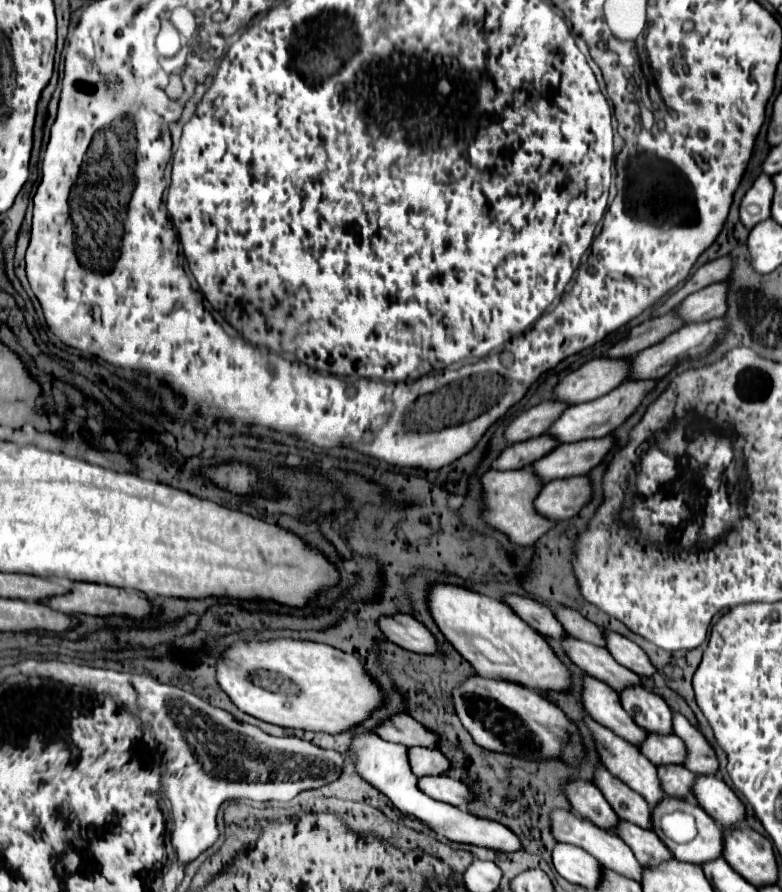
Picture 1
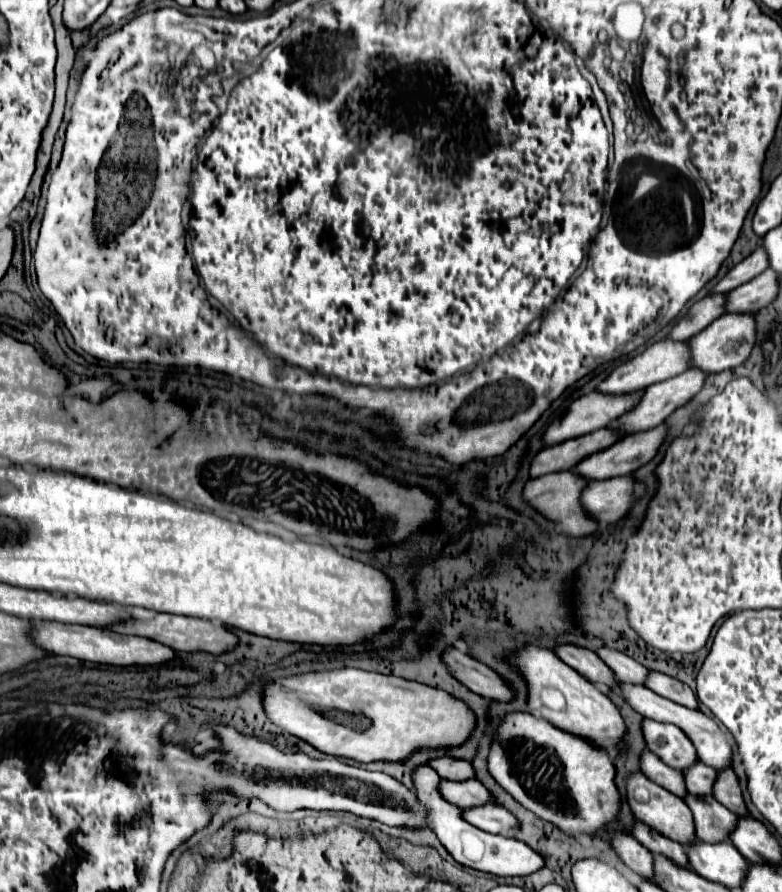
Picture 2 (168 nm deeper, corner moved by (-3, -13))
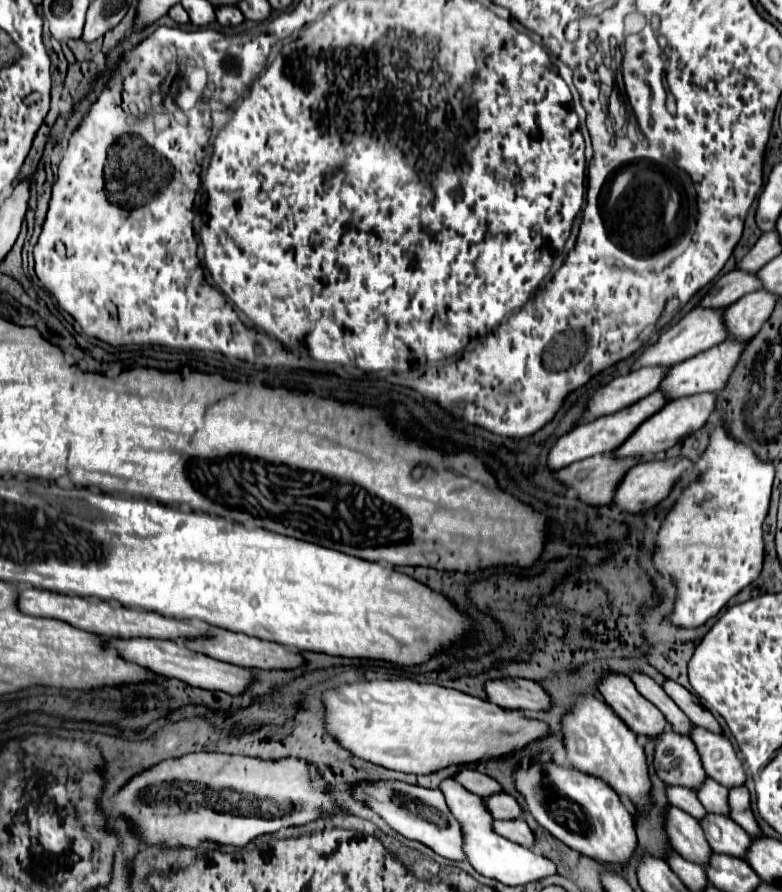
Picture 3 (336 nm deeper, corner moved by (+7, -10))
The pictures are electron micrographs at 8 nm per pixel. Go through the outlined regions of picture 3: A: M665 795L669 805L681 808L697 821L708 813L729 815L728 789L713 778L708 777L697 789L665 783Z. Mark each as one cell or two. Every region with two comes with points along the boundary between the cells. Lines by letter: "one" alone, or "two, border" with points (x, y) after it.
A: two, border (692, 789), (698, 801), (707, 813)

